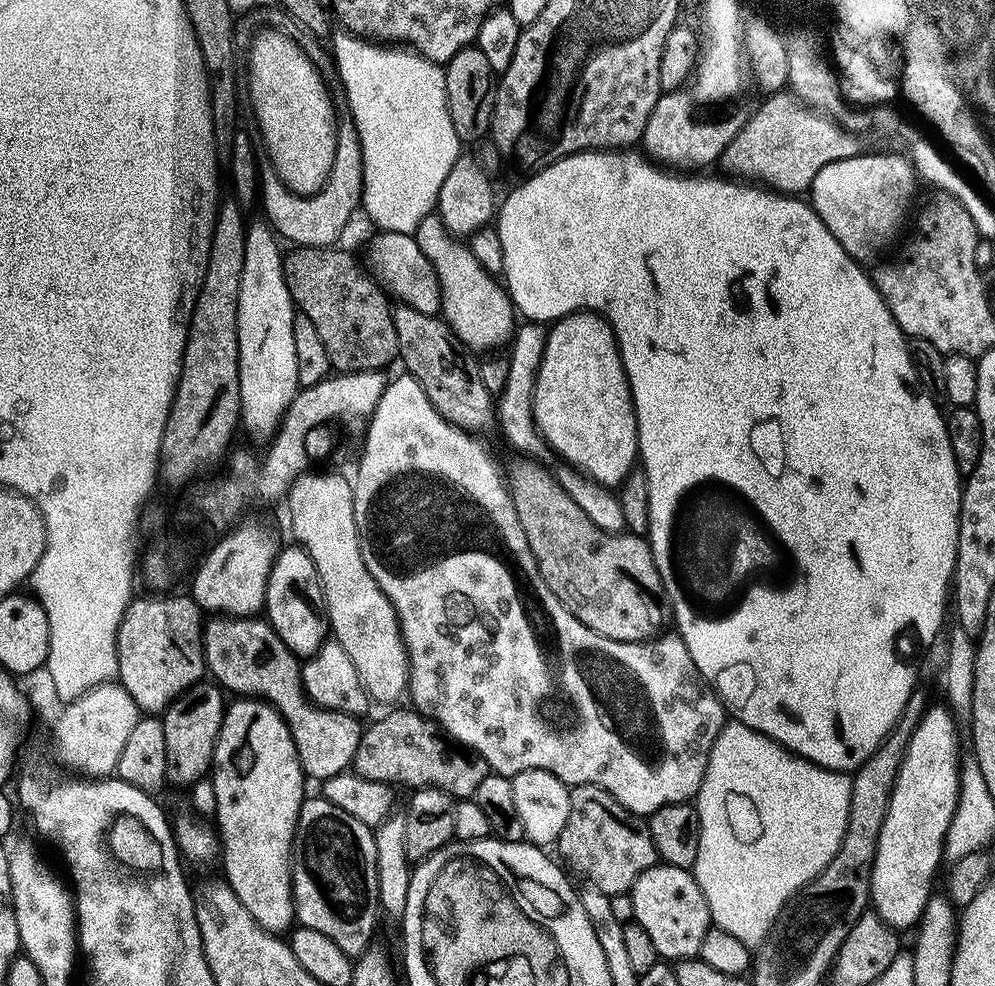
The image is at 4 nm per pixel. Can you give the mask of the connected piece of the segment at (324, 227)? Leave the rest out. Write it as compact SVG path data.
M344 118L335 125L336 153L333 168L323 188L311 196L299 196L283 184L275 174L263 177L264 208L268 211L266 220L274 229L277 237L288 239L292 246L327 248L337 243L344 227L362 204L364 171L362 170L362 150L356 133L356 123Z

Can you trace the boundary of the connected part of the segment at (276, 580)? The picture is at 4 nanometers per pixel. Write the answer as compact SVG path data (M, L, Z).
M281 547L276 553L276 558L272 563L272 569L269 570L268 581L266 582L263 611L266 613L269 626L278 634L278 638L282 638L282 642L286 642L288 649L298 658L307 658L313 656L329 639L330 625L321 605L318 603L324 599L324 589L320 586L320 575L316 572L314 562L304 548L291 547Z

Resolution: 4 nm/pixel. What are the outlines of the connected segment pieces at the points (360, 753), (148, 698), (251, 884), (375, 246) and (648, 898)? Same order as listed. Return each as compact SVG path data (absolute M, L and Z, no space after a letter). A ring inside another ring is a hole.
M411 706L400 707L385 711L388 712L385 716L378 717L369 728L367 725L363 729L358 750L350 765L351 771L367 780L401 781L409 784L412 790L446 790L446 794L456 800L475 797L479 784L490 775L486 758L445 739L444 729L431 716L424 716Z
M191 595L158 597L140 596L128 600L128 609L121 614L116 626L116 671L119 683L134 698L141 713L160 714L185 692L191 684L201 683L205 679L204 649L199 631L184 628L184 615L192 616L198 612L198 605Z
M236 698L224 709L222 730L214 750L210 779L216 795L215 823L222 845L226 882L238 894L242 906L254 914L254 922L267 932L284 934L293 927L296 907L292 901L292 839L300 808L304 805L306 777L288 723L271 704L259 698Z
M386 232L375 233L377 236L368 244L368 260L372 263L371 271L378 277L379 283L401 304L408 304L414 310L431 316L441 315L440 282L435 266L422 252L413 235Z
M658 862L636 879L630 895L634 902L632 920L650 934L657 957L668 962L699 957L702 942L713 923L706 898L689 869Z

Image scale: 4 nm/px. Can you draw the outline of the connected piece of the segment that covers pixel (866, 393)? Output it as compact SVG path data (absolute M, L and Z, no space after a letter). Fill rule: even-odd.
M593 150L561 156L553 164L533 171L529 175L532 177L525 184L518 185L505 198L501 208L499 205L494 227L498 230L498 238L502 238L502 258L504 259L502 280L515 305L515 311L532 322L555 322L562 316L570 316L573 312L581 310L603 316L616 330L620 330L623 324L628 324L632 320L632 344L626 344L626 342L620 344L620 361L624 364L624 373L627 374L628 384L632 388L632 402L636 406L638 456L648 479L646 539L652 550L652 561L660 571L660 582L666 593L671 615L672 612L676 615L677 629L675 628L675 631L684 640L700 676L710 685L711 691L730 713L733 721L750 726L775 744L787 748L795 756L801 756L803 760L828 768L832 772L852 774L864 765L866 758L870 758L870 754L874 754L874 750L888 737L888 732L896 725L902 714L902 706L906 706L910 694L917 687L916 668L911 664L911 654L904 652L904 648L910 647L911 644L931 645L939 637L936 635L944 624L944 599L947 596L949 599L950 585L953 583L956 570L962 477L954 462L954 450L950 446L945 413L943 411L940 413L936 409L939 408L937 401L918 386L916 371L908 353L909 341L896 325L896 320L890 314L890 310L884 305L884 298L879 288L870 279L869 273L867 276L860 269L863 267L853 260L850 254L846 254L838 238L830 234L826 222L822 222L822 218L811 203L807 199L773 191L767 186L757 186L752 182L741 182L739 179L725 178L720 174L717 174L718 176L704 175L708 174L677 174L675 171L665 170L640 150ZM708 532L713 532L718 539L724 540L713 552L711 546L704 541ZM740 536L748 536L748 552L740 548Z

